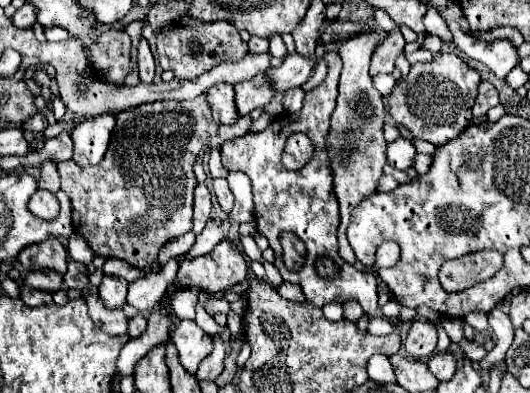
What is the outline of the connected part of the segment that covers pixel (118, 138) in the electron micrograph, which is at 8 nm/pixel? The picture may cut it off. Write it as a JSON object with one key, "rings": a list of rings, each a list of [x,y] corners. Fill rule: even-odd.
{"rings":[[[205,94],[193,100],[165,100],[141,104],[117,114],[113,138],[105,152],[105,158],[97,166],[75,166],[73,160],[59,162],[61,190],[71,198],[73,228],[87,240],[95,254],[107,258],[119,258],[135,268],[147,268],[157,262],[159,248],[171,240],[171,236],[183,236],[191,230],[193,218],[193,188],[197,186],[193,174],[193,162],[201,148],[221,148],[223,142],[247,134],[251,118],[243,118],[237,126],[217,126],[211,116]]]}

